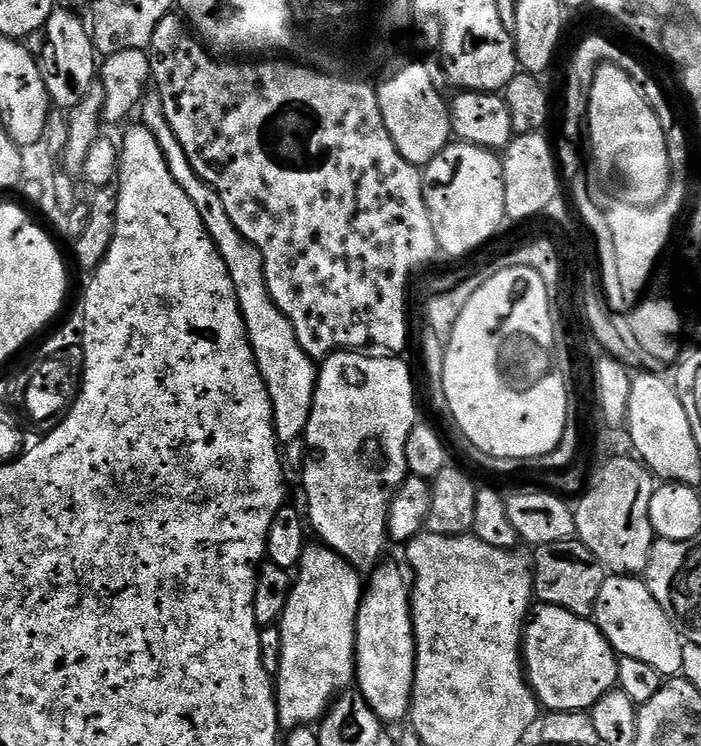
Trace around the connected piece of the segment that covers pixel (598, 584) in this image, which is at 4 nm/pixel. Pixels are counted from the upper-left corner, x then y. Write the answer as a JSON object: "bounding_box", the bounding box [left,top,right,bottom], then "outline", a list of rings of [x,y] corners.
{"bounding_box":[530,538,606,617],"outline":[[[576,538],[539,545],[535,552],[536,561],[533,559],[530,564],[535,599],[541,605],[558,606],[570,610],[570,614],[591,617],[606,579],[604,563]]]}

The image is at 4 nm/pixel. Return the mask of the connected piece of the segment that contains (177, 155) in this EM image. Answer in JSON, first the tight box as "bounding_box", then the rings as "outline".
{"bounding_box":[139,90,317,446],"outline":[[[152,90],[145,95],[139,109],[139,123],[152,132],[164,155],[166,166],[170,166],[170,174],[174,174],[174,182],[186,190],[190,202],[194,202],[198,214],[202,214],[202,222],[218,250],[222,254],[222,262],[226,262],[226,270],[230,270],[230,278],[234,282],[234,290],[238,294],[238,306],[242,310],[242,318],[246,322],[246,334],[250,338],[250,346],[254,350],[254,358],[258,362],[258,370],[266,382],[266,390],[270,394],[270,402],[274,410],[274,430],[277,441],[287,446],[301,439],[310,422],[310,406],[314,402],[316,389],[317,361],[310,359],[306,350],[298,342],[298,334],[294,334],[294,326],[278,310],[274,298],[268,289],[264,273],[264,259],[247,238],[230,222],[230,214],[226,214],[226,206],[222,206],[222,198],[203,178],[190,166],[190,158],[186,158],[186,150],[182,150],[182,142],[174,130],[170,130],[170,122],[166,122],[166,110],[162,110],[160,93]]]}

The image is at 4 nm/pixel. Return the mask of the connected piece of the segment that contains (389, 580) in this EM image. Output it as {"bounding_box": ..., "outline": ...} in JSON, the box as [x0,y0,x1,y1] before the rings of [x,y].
{"bounding_box":[356,563,416,723],"outline":[[[381,563],[372,573],[356,616],[356,688],[381,723],[398,722],[409,715],[416,669],[411,589],[394,564]]]}

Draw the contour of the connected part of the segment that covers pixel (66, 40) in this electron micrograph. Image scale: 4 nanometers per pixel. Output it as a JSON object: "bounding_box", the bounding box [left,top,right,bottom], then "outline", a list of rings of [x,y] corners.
{"bounding_box":[38,7,98,110],"outline":[[[53,7],[48,13],[48,21],[44,23],[42,37],[44,49],[38,52],[38,63],[42,82],[48,91],[49,101],[62,110],[78,106],[88,95],[98,76],[98,53],[88,37],[88,30],[83,19],[80,20],[68,8]]]}

